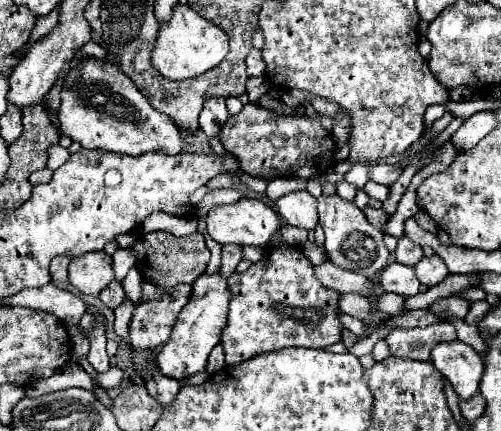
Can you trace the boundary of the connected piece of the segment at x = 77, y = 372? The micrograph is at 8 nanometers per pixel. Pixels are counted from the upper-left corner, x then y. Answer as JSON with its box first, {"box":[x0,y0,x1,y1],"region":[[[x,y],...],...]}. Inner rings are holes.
{"box":[25,363,112,409],"region":[[[76,363],[67,364],[61,371],[48,379],[38,380],[26,387],[25,397],[36,398],[44,394],[72,387],[91,391],[108,409],[112,409],[112,399],[107,391],[100,389],[90,376]]]}

